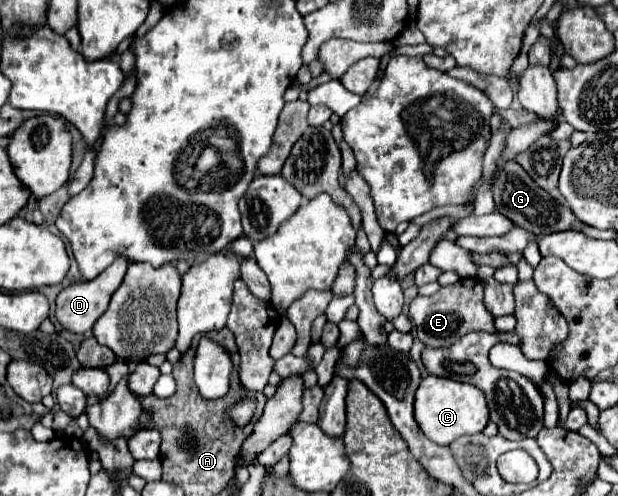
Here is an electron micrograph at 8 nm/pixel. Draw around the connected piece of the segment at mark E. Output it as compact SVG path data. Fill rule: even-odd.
M476 277L446 285L430 297L416 297L410 303L410 317L416 325L418 339L428 347L450 347L450 343L470 331L494 331L494 317L484 305L484 285Z

